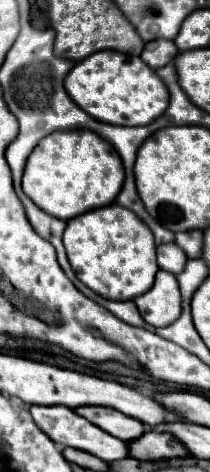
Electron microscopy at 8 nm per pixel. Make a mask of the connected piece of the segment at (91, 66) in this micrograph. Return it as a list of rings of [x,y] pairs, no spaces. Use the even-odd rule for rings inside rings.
[[[99,51],[79,61],[65,77],[65,89],[85,113],[111,125],[147,125],[165,113],[169,101],[159,75],[149,65],[143,65],[141,57],[119,51]]]

